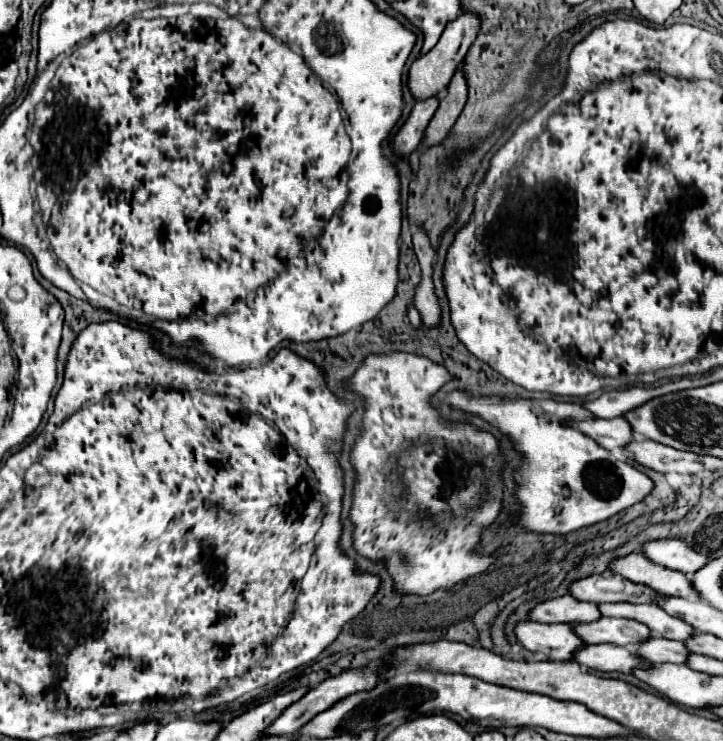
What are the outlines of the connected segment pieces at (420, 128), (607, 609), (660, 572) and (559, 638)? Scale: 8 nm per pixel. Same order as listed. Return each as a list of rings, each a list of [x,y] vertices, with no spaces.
[[[428,98],[424,102],[414,104],[410,116],[400,126],[396,136],[392,138],[392,148],[402,160],[406,160],[418,148],[418,144],[424,136],[424,130],[428,126],[430,118],[434,116],[436,108],[438,108],[438,98]]]
[[[616,602],[616,604],[600,604],[602,616],[616,616],[616,618],[632,618],[646,624],[654,636],[670,638],[684,642],[688,636],[694,634],[694,628],[680,618],[672,618],[658,606],[632,606],[630,602]]]
[[[632,552],[628,556],[614,558],[608,564],[608,570],[614,574],[620,574],[622,578],[628,578],[636,584],[644,584],[656,592],[668,594],[668,596],[688,598],[690,594],[696,594],[690,584],[690,578],[686,578],[686,574],[658,566],[640,552]]]
[[[522,620],[514,626],[516,640],[530,652],[544,652],[550,660],[572,660],[572,652],[584,642],[568,624],[540,624]]]

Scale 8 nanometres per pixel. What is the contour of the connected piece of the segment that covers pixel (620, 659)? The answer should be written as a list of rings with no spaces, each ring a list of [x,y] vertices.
[[[590,644],[584,646],[584,650],[576,650],[574,658],[580,668],[584,670],[600,670],[600,672],[610,672],[610,670],[620,670],[624,674],[630,674],[634,666],[644,664],[634,652],[628,652],[628,648],[622,646],[612,646],[612,644]]]

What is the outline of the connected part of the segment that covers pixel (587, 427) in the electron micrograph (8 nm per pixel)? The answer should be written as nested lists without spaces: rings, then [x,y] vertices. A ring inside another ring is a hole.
[[[610,418],[610,420],[584,420],[584,422],[564,422],[564,426],[572,426],[582,434],[596,440],[606,450],[622,448],[632,440],[632,428],[624,418]]]

